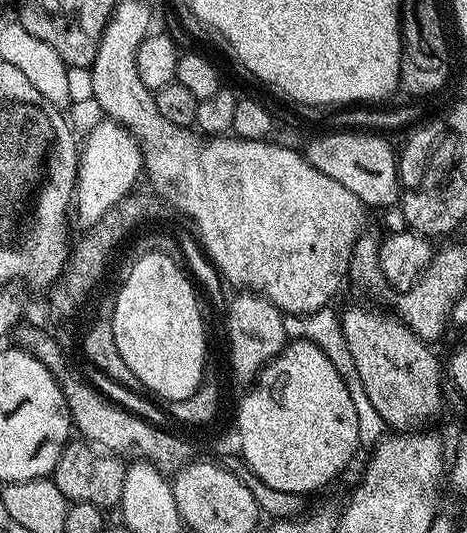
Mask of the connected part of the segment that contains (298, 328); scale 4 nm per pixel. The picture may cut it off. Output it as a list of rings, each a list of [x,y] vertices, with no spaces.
[[[328,306],[309,315],[285,314],[283,325],[290,341],[307,340],[313,342],[329,358],[329,362],[336,367],[337,374],[340,375],[345,387],[347,387],[349,398],[352,399],[353,408],[356,411],[357,436],[360,447],[365,450],[373,450],[386,436],[388,427],[384,419],[381,418],[381,414],[374,409],[373,402],[370,401],[369,394],[366,393],[365,386],[362,385],[362,379],[358,376],[353,354],[350,353],[349,344],[344,336],[342,319],[338,311],[335,312],[333,309],[334,307]]]

